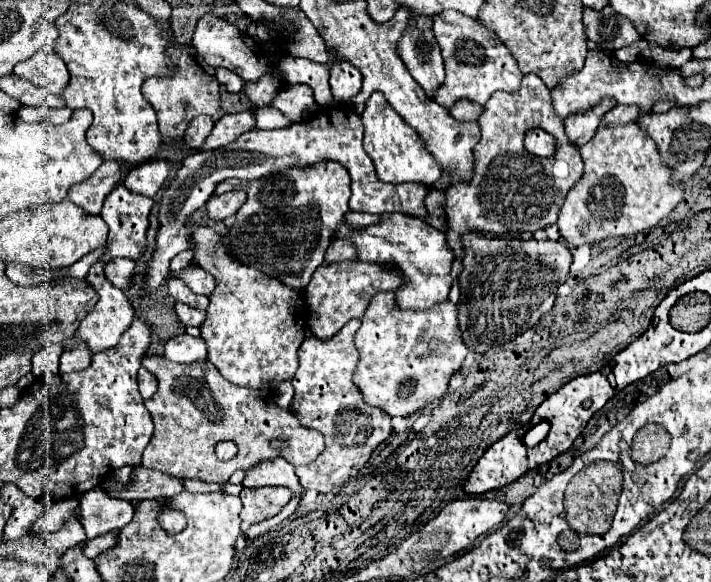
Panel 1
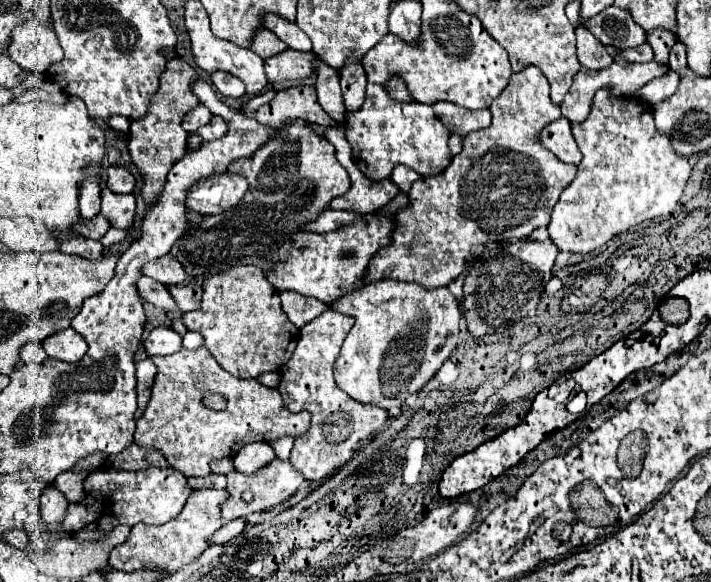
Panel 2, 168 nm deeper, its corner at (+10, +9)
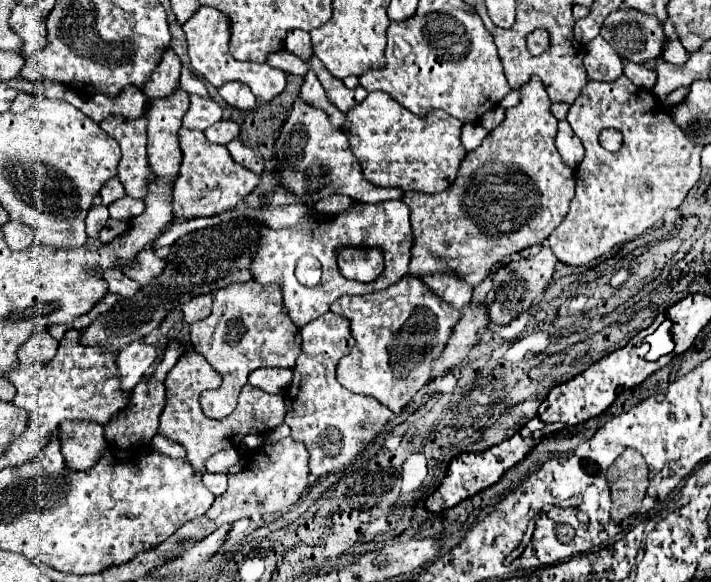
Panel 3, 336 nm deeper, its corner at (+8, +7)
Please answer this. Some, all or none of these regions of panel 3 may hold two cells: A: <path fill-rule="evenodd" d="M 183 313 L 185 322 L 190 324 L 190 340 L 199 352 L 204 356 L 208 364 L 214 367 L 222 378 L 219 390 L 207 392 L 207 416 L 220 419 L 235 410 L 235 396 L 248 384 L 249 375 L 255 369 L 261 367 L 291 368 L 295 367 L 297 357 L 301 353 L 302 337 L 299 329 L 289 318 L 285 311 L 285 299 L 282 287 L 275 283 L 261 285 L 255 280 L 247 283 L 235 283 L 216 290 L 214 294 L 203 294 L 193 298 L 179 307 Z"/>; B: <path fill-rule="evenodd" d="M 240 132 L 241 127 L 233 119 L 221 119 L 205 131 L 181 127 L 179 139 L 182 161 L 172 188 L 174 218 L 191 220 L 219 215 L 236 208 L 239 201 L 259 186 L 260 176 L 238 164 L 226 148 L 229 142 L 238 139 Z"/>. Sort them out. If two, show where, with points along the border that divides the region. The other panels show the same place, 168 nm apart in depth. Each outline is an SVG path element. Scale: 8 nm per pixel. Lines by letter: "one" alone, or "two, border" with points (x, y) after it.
A: two, border (213, 294), (211, 312), (208, 316), (190, 324)
B: two, border (204, 131), (204, 135), (210, 141), (225, 145)

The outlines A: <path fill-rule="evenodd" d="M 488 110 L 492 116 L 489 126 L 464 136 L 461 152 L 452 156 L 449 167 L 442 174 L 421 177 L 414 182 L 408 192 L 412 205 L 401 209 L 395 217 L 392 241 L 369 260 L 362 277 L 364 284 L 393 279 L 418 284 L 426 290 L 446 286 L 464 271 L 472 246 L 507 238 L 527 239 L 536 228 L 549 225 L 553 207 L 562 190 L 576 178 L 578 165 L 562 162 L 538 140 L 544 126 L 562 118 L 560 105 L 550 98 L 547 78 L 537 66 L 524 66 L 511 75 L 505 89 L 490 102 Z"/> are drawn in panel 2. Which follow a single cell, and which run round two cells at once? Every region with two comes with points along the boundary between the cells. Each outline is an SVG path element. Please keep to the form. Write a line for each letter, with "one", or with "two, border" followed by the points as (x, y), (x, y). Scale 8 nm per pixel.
A: one

